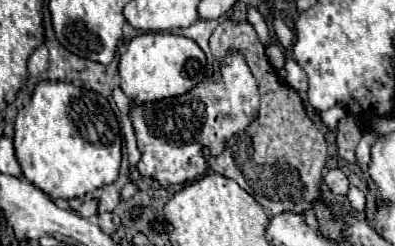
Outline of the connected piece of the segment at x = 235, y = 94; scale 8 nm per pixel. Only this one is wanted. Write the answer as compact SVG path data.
M230 53L224 59L220 75L204 79L192 91L148 105L132 105L130 119L138 149L142 151L142 159L138 161L140 175L152 177L162 185L188 183L202 177L208 171L202 151L208 149L212 155L222 153L226 141L236 131L246 129L256 117L258 101L258 87L244 57Z

